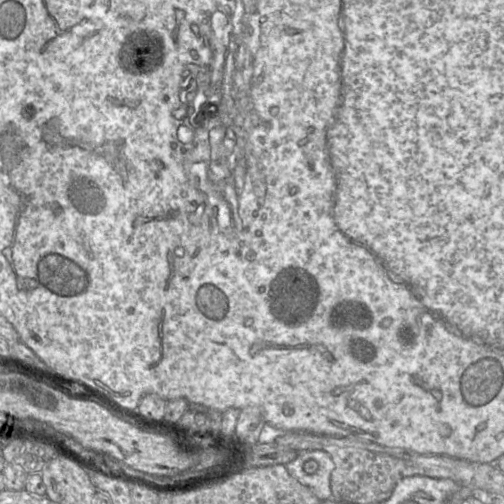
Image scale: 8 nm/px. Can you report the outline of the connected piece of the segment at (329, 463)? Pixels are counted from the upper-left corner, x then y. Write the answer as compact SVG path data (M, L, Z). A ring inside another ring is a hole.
M298 451L297 457L285 466L288 473L308 487L321 502L332 498L330 478L334 462L327 452Z

